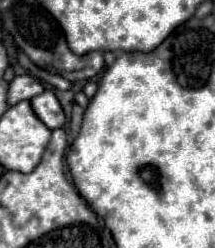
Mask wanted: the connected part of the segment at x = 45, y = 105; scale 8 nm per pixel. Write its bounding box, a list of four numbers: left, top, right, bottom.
[31,89,65,129]

